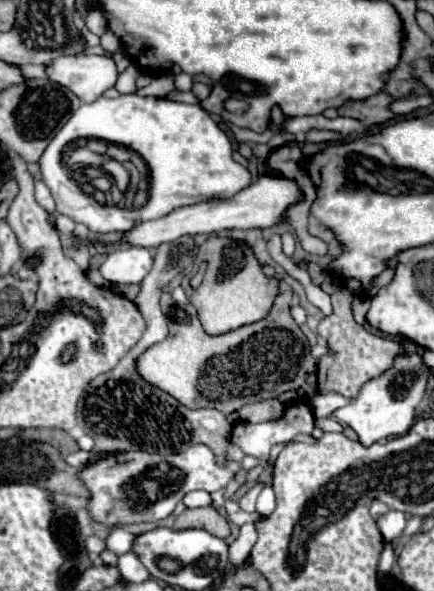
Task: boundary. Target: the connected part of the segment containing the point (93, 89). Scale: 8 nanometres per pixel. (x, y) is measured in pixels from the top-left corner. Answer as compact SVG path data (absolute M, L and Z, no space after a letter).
M62 55L48 67L50 81L66 85L82 103L92 103L104 91L114 87L118 79L116 65L110 55Z

